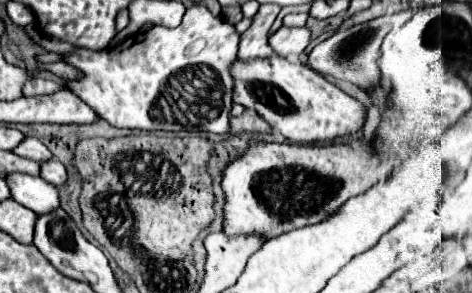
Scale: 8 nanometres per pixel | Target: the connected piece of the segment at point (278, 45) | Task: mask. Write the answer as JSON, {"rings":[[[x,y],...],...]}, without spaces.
{"rings":[[[282,26],[274,36],[270,36],[270,46],[278,56],[298,58],[310,44],[312,34],[308,28],[286,28]]]}

